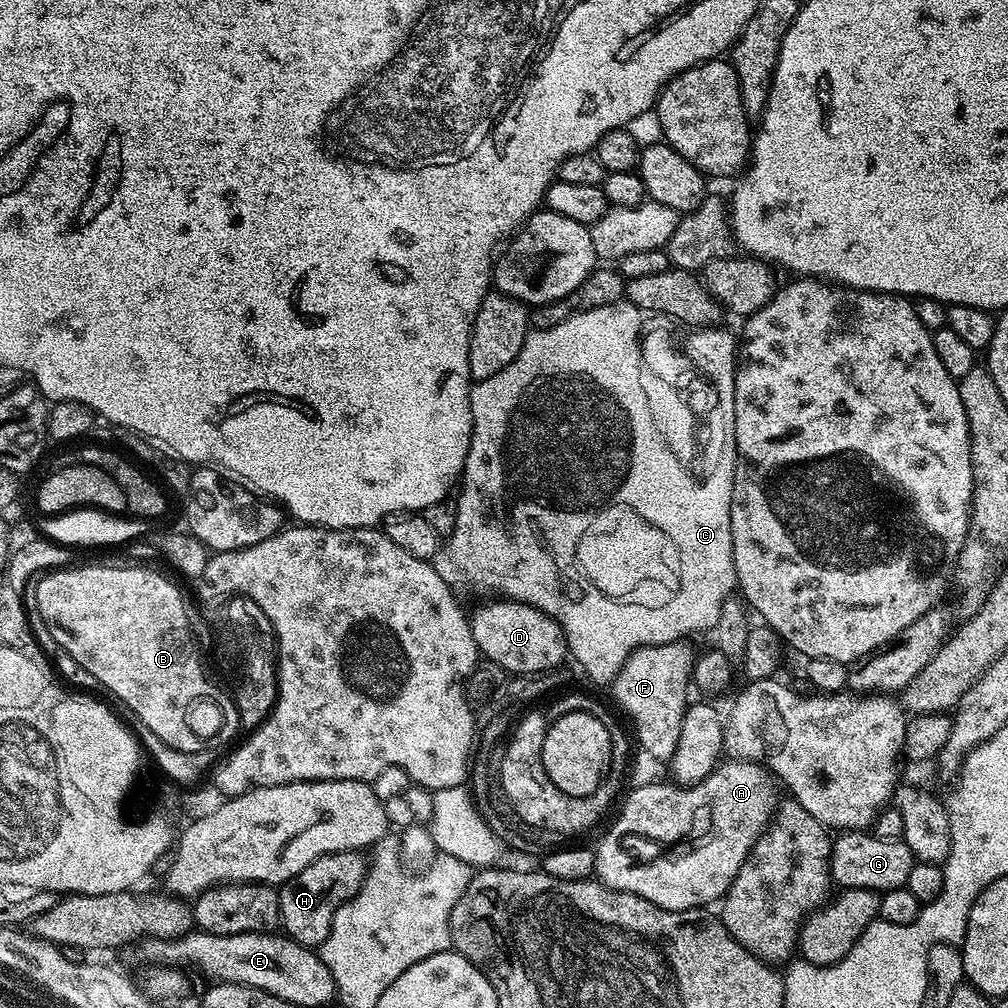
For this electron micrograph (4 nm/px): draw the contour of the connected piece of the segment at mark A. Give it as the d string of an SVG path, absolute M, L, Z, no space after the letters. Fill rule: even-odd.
M729 759L721 763L710 776L712 778L712 832L708 832L708 836L704 836L700 844L692 844L691 848L676 848L676 852L668 852L668 856L656 856L660 848L656 848L656 844L644 844L644 840L608 840L608 844L597 843L594 848L595 875L600 883L614 890L622 890L646 898L646 902L654 902L654 906L662 910L675 912L685 912L691 908L703 909L705 906L712 906L708 904L714 903L715 900L717 903L723 898L734 882L738 870L752 853L752 847L768 832L777 815L778 780L763 763L738 759Z

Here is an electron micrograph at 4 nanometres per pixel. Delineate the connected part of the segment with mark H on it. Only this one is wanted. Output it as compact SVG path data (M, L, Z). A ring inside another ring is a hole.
M326 854L302 874L279 885L280 894L280 928L289 940L298 942L303 948L319 949L330 934L330 926L334 922L334 914L340 905L345 904L362 886L366 871L366 860L360 854Z

